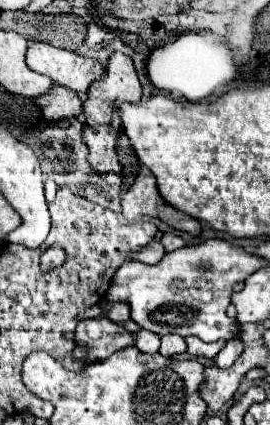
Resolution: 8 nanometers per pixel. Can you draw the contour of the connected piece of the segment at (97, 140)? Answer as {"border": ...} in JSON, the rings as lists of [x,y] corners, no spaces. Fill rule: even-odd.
{"border":[[[115,52],[109,58],[107,64],[107,72],[103,78],[95,80],[87,92],[87,100],[83,102],[83,114],[85,114],[85,130],[83,130],[83,142],[89,148],[89,162],[93,166],[95,172],[103,174],[103,172],[121,172],[121,164],[117,160],[117,150],[115,150],[115,142],[121,130],[121,104],[123,102],[139,102],[143,94],[137,70],[133,66],[133,58],[123,54],[123,52]]]}

